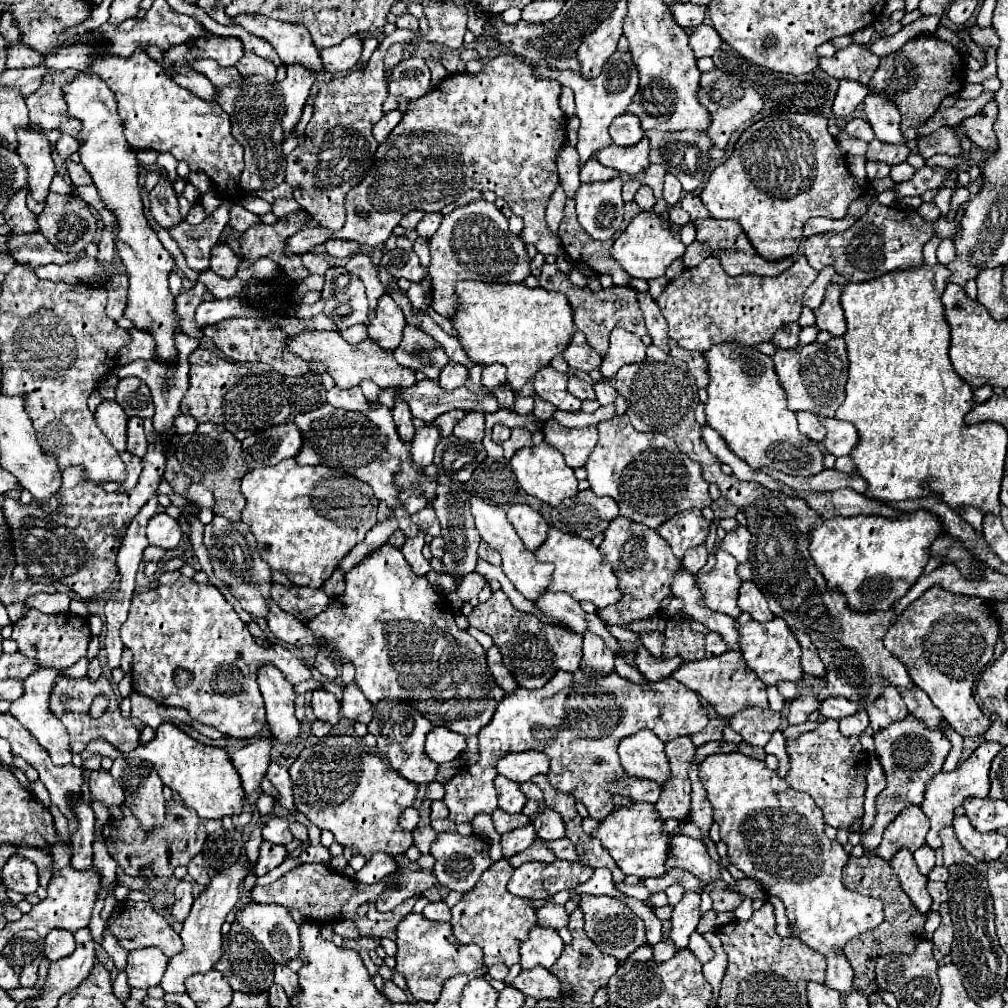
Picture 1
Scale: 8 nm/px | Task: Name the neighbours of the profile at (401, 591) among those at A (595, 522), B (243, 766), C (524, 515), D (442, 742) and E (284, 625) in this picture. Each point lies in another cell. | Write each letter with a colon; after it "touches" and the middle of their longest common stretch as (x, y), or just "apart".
A: apart
B: apart
C: apart
D: touches (451, 730)
E: touches (312, 634)

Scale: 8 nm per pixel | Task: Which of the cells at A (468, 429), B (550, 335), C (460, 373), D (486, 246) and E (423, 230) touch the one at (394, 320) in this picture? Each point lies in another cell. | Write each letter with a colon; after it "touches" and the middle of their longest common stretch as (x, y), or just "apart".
A: apart
B: apart
C: apart
D: apart
E: apart

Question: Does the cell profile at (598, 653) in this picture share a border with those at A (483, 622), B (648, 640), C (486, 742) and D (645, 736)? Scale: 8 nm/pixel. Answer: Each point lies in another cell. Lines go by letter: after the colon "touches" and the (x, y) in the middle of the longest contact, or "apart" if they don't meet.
A: touches (581, 652)
B: apart
C: touches (597, 671)
D: apart

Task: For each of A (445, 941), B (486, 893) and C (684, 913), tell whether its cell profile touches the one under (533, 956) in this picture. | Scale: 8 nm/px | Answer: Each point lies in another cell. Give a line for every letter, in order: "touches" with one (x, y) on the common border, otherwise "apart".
A: apart
B: touches (522, 943)
C: apart

